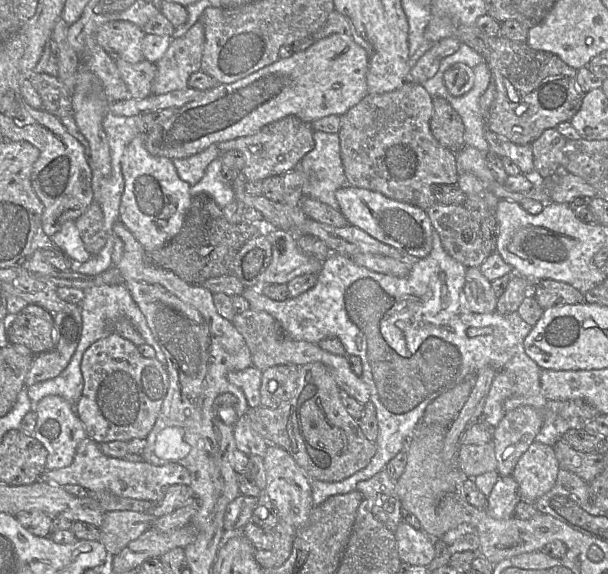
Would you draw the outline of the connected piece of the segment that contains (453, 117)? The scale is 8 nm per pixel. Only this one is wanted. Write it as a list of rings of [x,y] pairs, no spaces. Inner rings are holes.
[[[434,97],[430,129],[434,138],[453,153],[464,146],[464,125],[460,115],[443,98]]]

